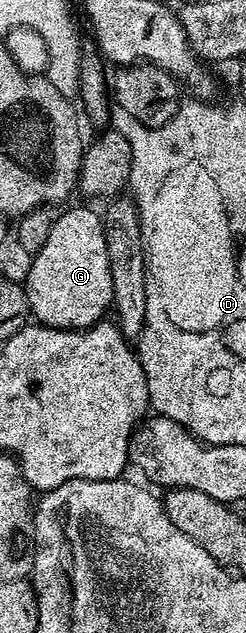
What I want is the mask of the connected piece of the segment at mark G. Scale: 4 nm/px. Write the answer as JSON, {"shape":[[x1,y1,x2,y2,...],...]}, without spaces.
{"shape":[[76,206,65,214,55,215,50,236,37,254,31,255,28,279,23,279,24,294,28,298,31,317,39,325,55,330,86,330,96,325,109,313,112,305,112,281,110,280,110,260,106,256,106,236,104,220,88,206]]}

